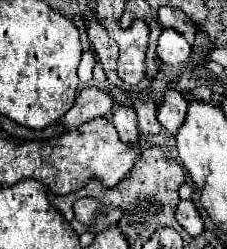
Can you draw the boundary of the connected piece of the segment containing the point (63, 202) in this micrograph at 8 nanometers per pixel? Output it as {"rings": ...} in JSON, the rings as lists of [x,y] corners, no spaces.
{"rings":[[[77,191],[77,193],[69,195],[69,197],[57,197],[57,195],[53,195],[53,205],[63,211],[63,215],[65,215],[67,221],[73,221],[75,219],[75,215],[73,215],[73,201],[77,197],[81,197],[81,191]]]}

